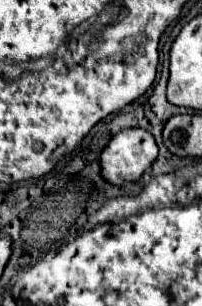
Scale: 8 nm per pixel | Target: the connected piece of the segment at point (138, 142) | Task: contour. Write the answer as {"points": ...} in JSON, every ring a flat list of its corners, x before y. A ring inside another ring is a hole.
{"points":[[123,128,101,152,101,172,111,184,137,180,157,158,155,136,145,128]]}

